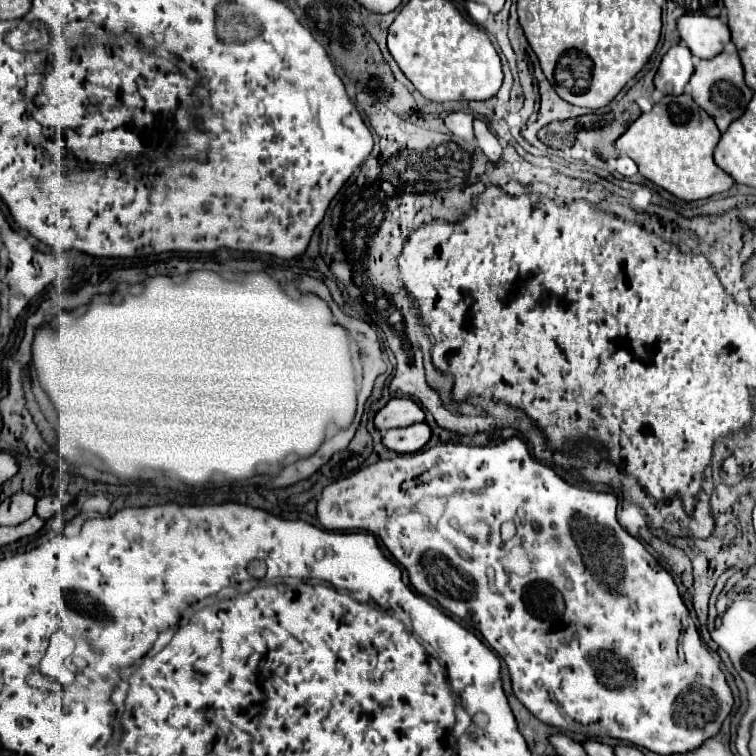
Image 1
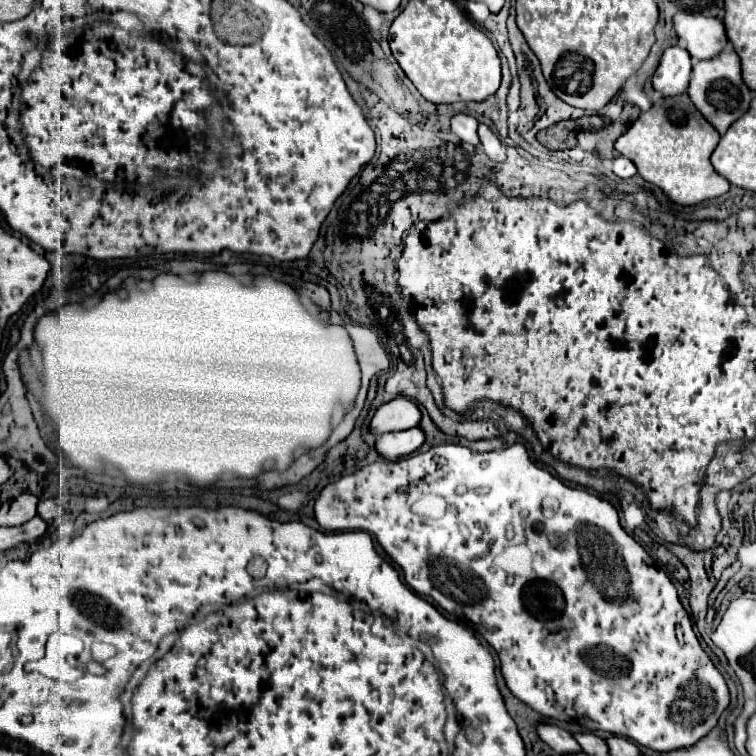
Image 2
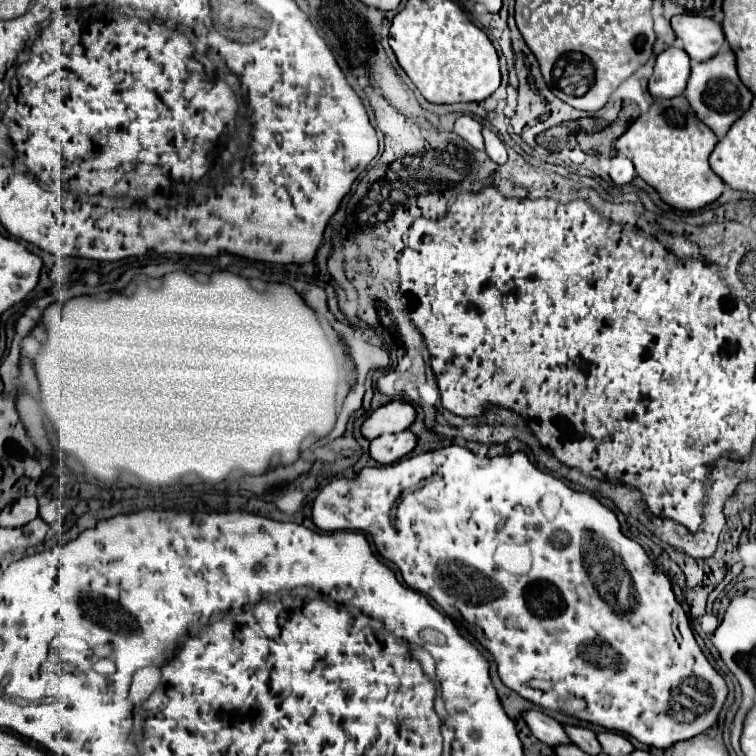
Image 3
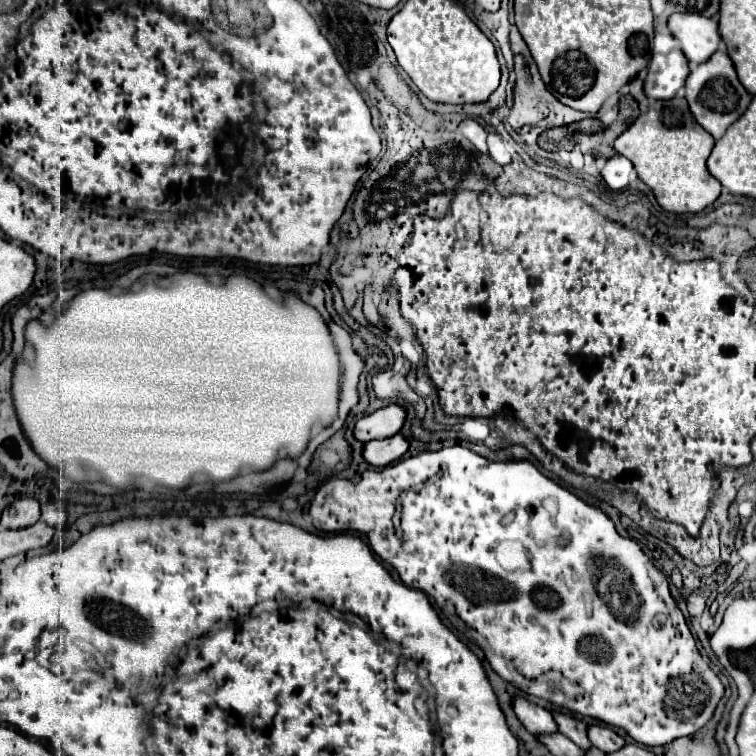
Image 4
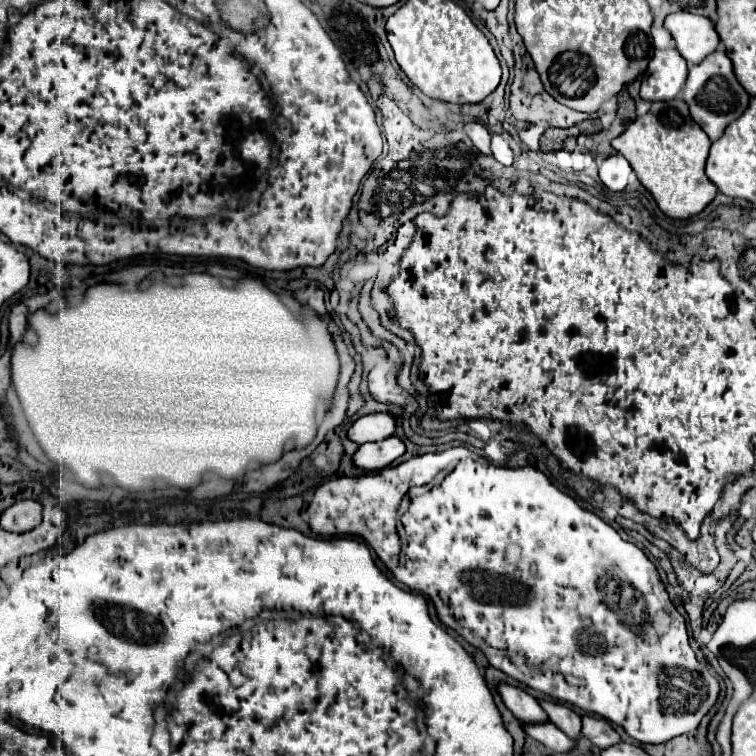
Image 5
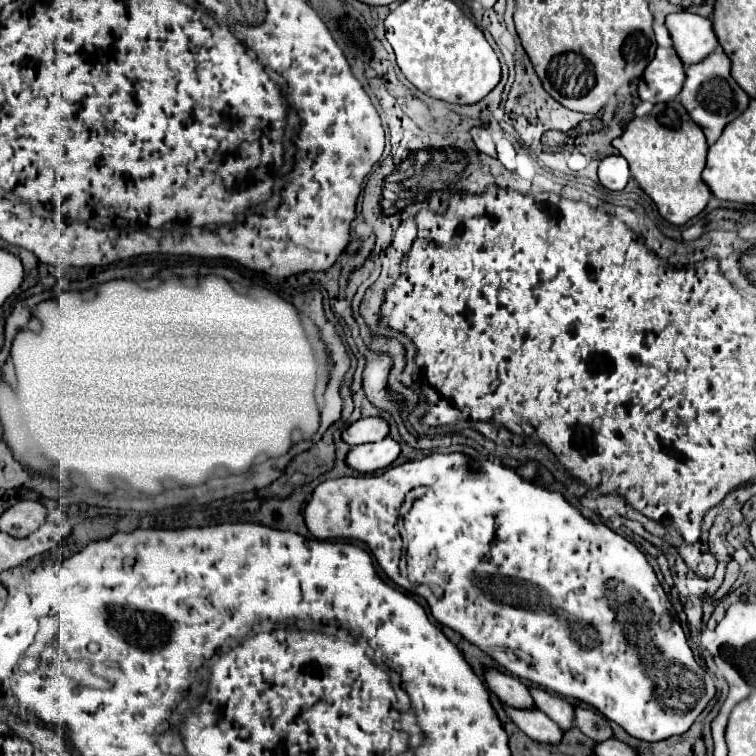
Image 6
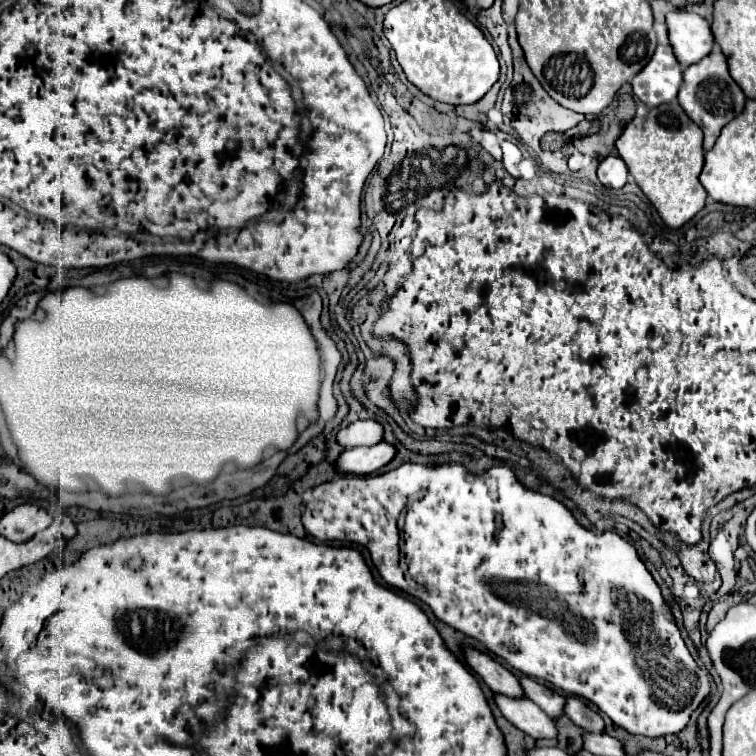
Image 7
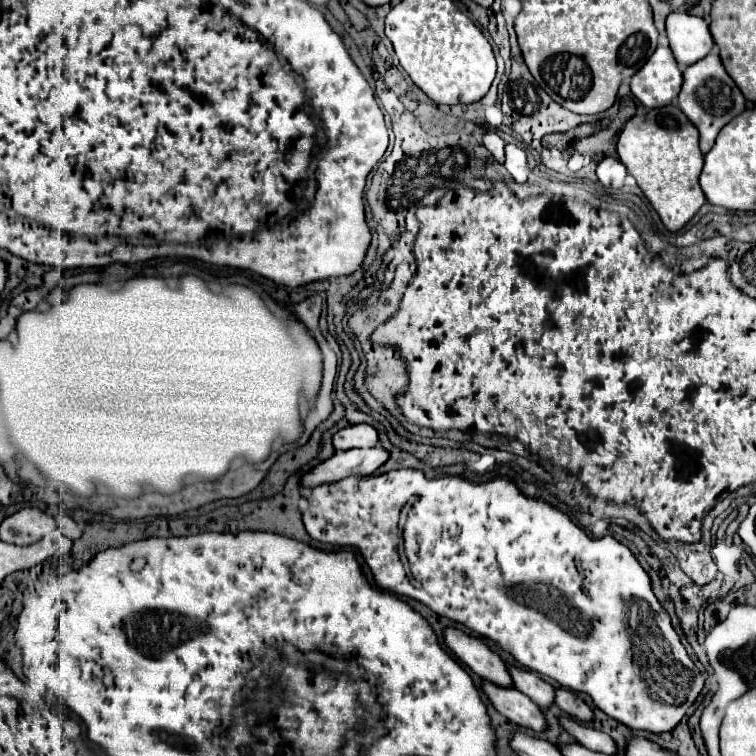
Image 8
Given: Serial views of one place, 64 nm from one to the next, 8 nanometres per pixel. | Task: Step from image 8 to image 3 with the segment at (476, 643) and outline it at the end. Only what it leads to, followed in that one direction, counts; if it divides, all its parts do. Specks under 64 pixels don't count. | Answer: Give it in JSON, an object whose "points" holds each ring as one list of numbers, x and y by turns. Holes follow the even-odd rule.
{"points":[[526,710,522,712,524,722,528,724,530,732,544,744,548,746,558,746,558,744,568,744,568,736,562,730,560,722,556,722,552,716,540,712,540,710]]}

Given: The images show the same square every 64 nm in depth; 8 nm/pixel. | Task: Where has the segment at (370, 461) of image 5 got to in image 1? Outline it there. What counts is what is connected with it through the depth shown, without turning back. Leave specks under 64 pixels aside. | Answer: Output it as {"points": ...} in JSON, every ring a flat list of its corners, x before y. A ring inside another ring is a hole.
{"points":[[420,422,408,428,396,428,384,432,382,444,396,454,412,454,418,452,428,440,430,440,430,428,426,422]]}

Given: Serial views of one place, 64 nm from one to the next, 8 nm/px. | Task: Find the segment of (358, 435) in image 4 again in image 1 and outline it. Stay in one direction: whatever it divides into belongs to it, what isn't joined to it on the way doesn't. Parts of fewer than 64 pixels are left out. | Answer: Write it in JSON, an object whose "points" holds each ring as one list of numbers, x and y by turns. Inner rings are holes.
{"points":[[392,398,378,414,374,416,376,430,390,430,390,428,406,428,416,422,424,422,422,408,410,398]]}

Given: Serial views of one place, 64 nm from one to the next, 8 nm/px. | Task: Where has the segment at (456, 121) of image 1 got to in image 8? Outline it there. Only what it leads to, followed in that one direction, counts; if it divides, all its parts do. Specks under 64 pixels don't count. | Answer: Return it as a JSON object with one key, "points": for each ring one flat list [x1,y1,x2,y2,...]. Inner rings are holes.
{"points":[[486,132,486,134,484,134,484,146,490,150,490,154,492,154,500,164,504,164,504,160,506,160,506,152,504,152,506,142,504,142,496,132]]}

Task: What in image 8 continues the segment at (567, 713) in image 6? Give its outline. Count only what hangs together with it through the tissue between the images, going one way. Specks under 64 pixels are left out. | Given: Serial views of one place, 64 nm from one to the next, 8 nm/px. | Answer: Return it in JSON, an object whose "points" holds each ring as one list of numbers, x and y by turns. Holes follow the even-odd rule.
{"points":[[508,664,508,672,512,676,514,686,524,692,530,700,534,700,538,706,550,706,554,704,554,686,550,682,544,682,536,672,530,672,526,668,516,668]]}

